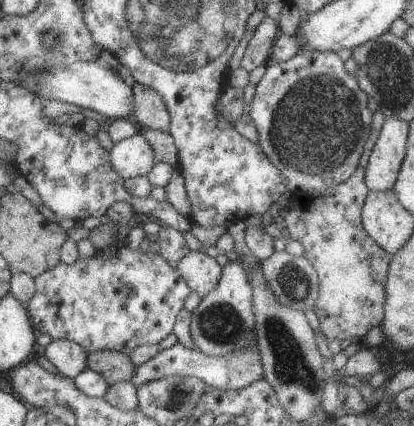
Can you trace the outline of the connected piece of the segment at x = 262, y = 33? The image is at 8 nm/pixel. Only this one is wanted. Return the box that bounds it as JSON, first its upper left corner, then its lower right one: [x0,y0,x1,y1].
[240,16,277,73]

